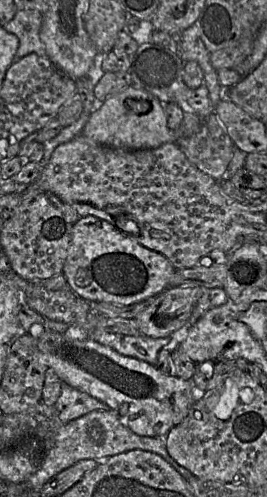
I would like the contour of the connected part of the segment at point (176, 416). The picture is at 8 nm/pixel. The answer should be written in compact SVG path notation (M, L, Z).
M47 330L37 345L59 379L116 411L120 422L140 436L165 437L188 415L193 405L193 383L161 372L145 361L124 356L89 337L66 337Z

